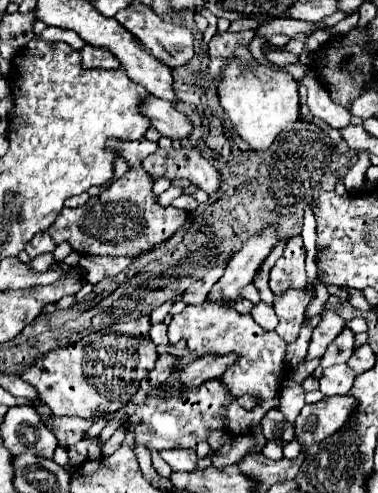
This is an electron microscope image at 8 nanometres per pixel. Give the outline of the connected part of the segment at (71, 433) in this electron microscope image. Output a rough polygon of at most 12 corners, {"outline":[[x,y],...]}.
{"outline":[[40,416],[64,448],[80,442],[90,422]]}

